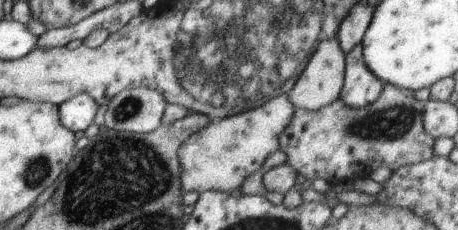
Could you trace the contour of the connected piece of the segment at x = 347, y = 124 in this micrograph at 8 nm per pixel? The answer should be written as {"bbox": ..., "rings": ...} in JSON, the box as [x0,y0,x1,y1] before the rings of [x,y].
{"bbox":[278,83,434,183],"rings":[[[385,83],[379,98],[365,108],[345,106],[341,98],[318,111],[298,108],[280,136],[278,150],[287,156],[286,163],[307,180],[326,180],[329,183],[353,181],[359,177],[370,177],[371,172],[381,166],[396,171],[405,165],[425,162],[434,155],[434,138],[427,134],[423,124],[424,106],[423,101],[415,98],[414,91]]]}

